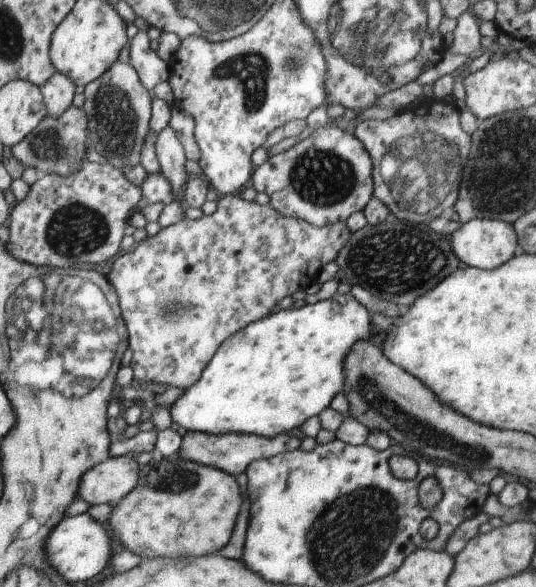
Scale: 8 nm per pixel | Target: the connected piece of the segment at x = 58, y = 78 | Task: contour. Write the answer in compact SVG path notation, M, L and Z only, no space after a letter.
M59 71L40 89L44 93L44 103L51 118L59 118L72 107L76 86Z

